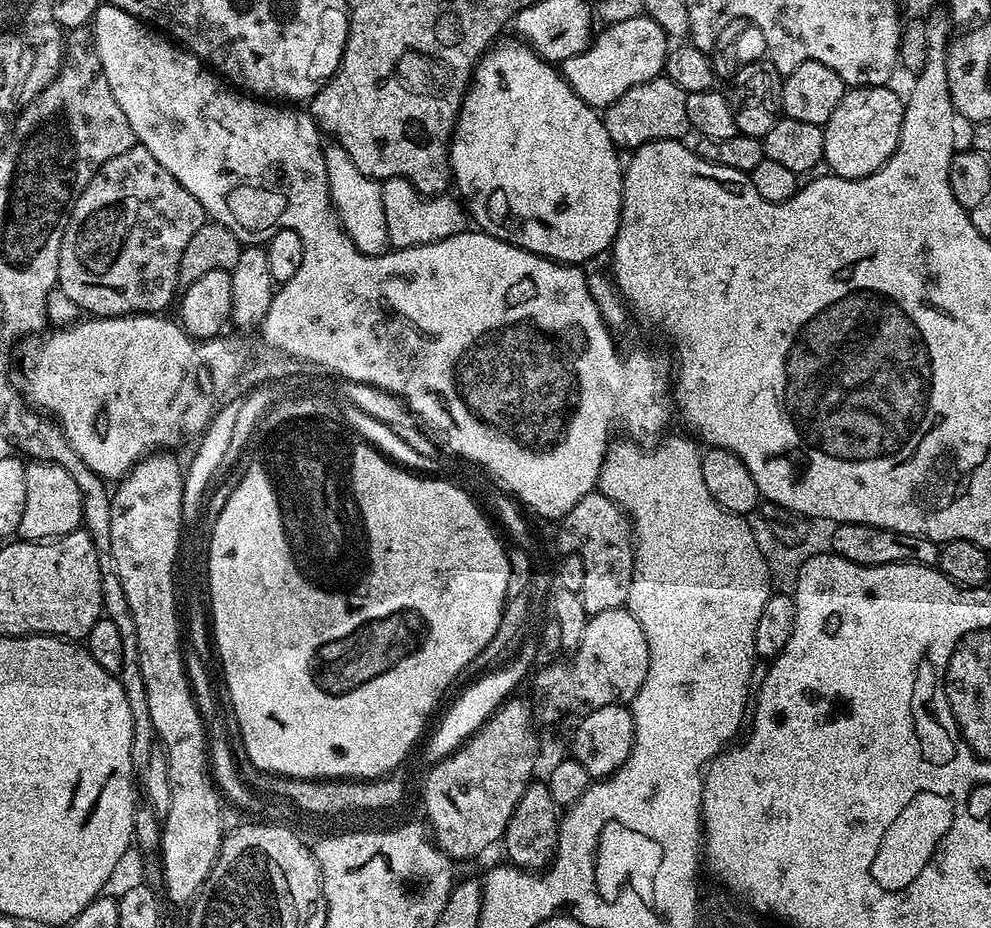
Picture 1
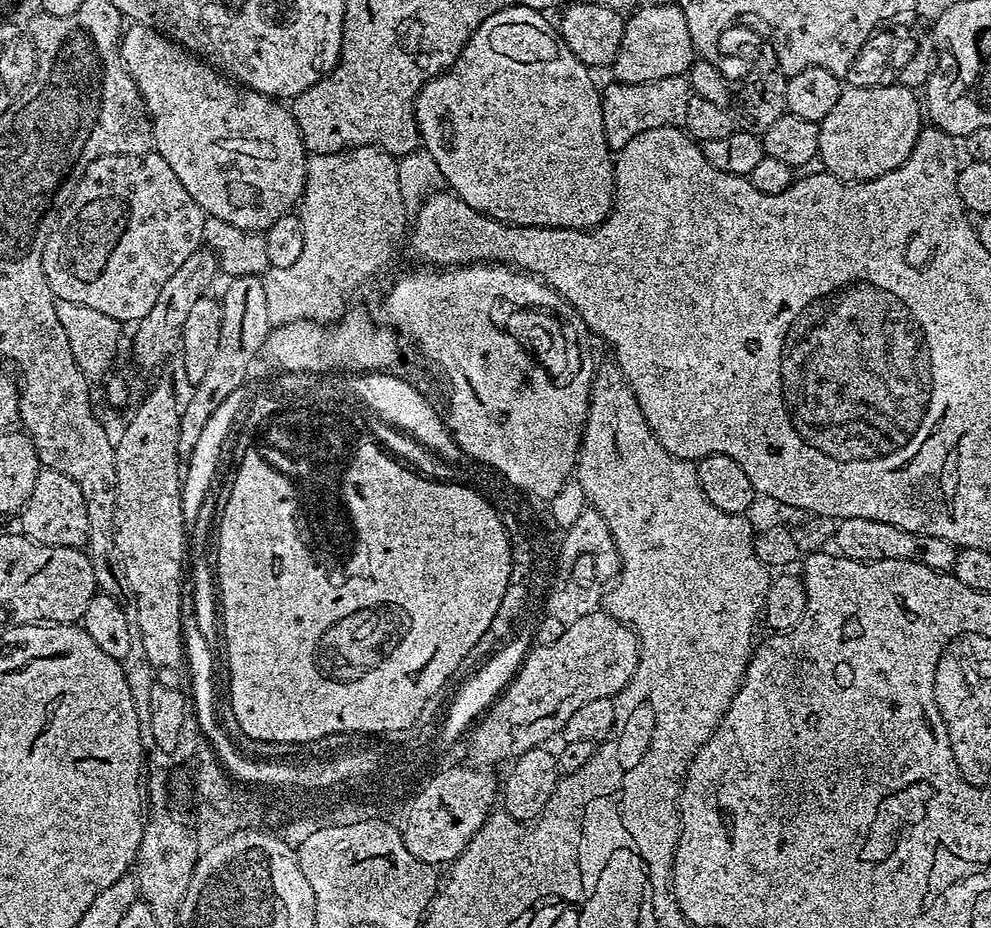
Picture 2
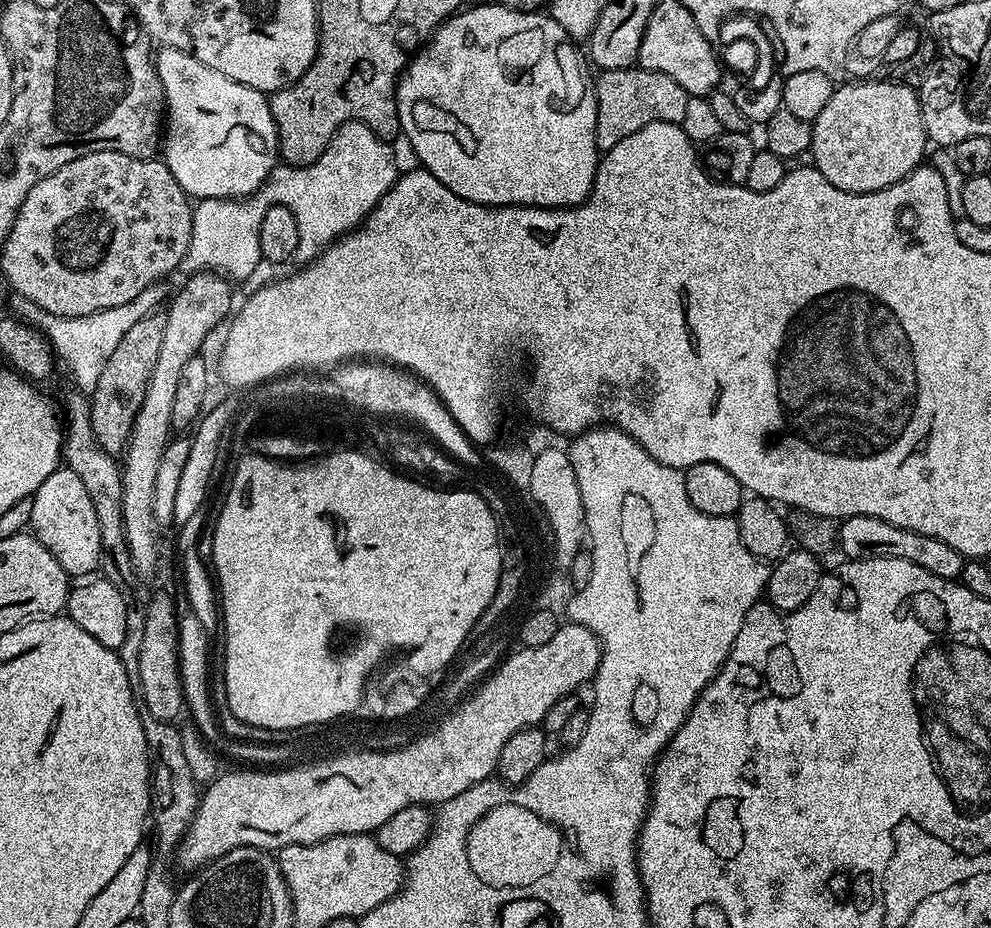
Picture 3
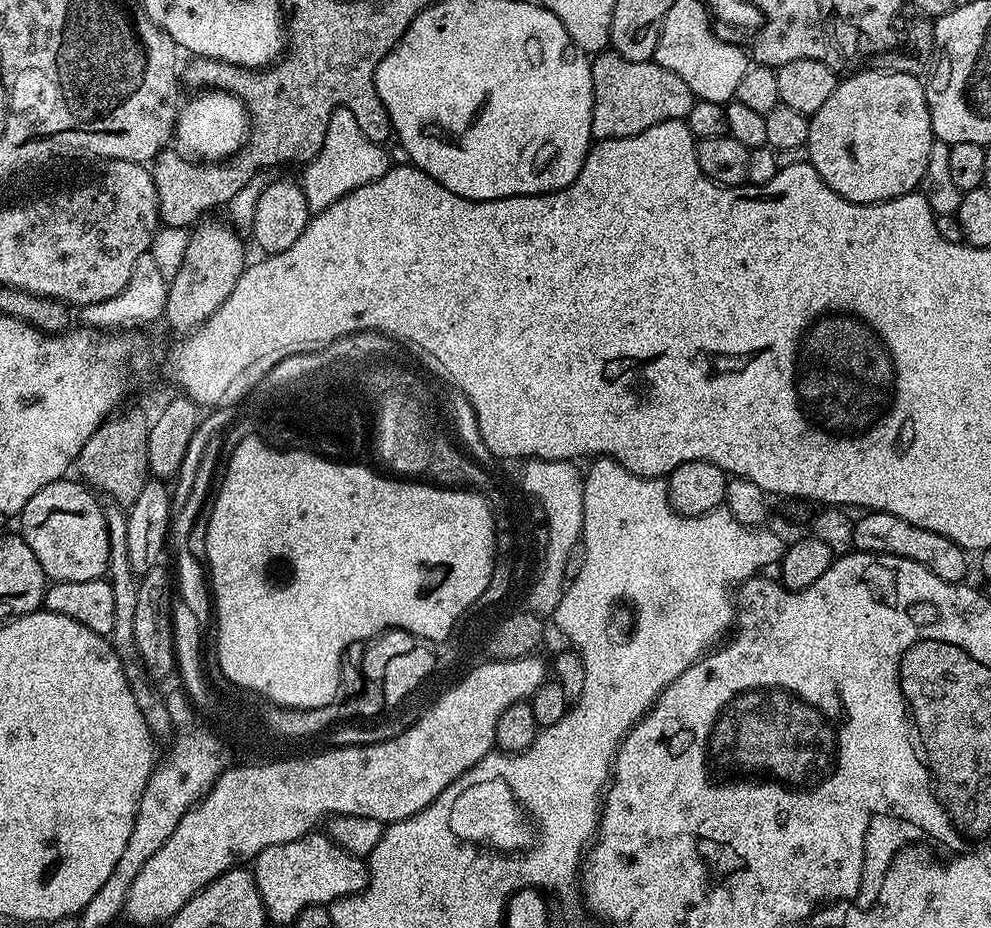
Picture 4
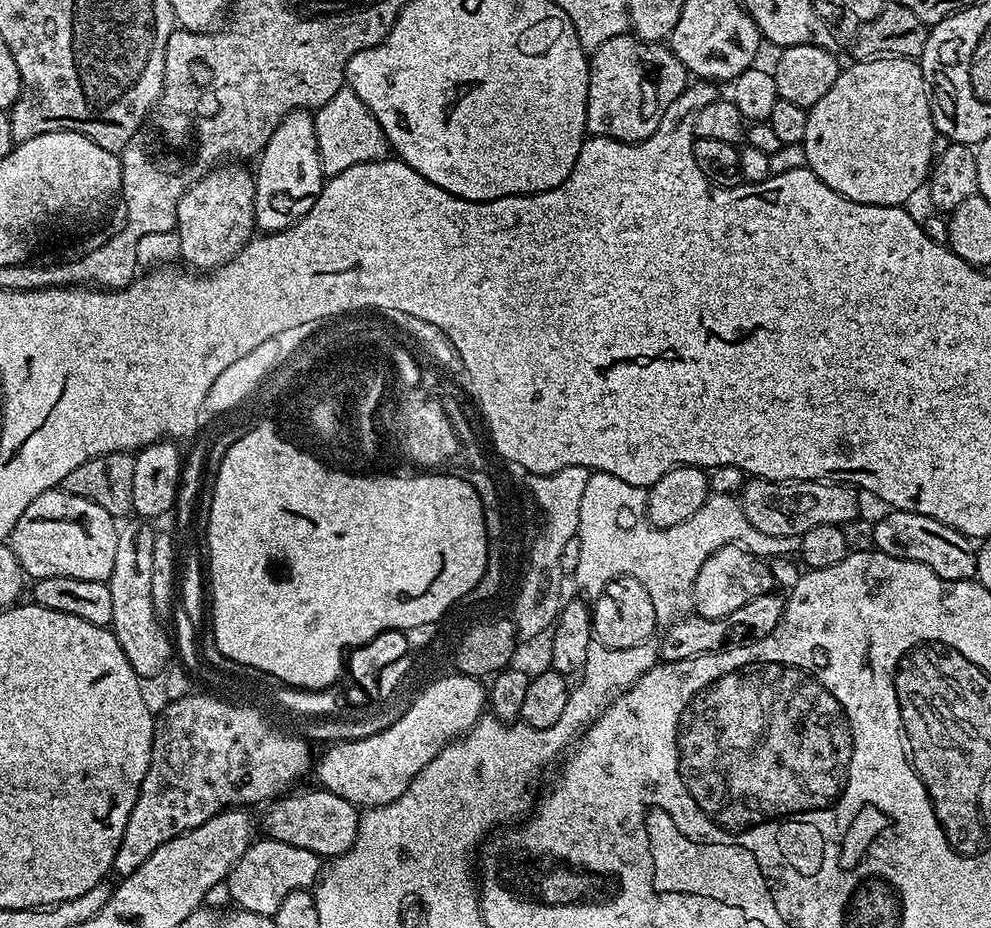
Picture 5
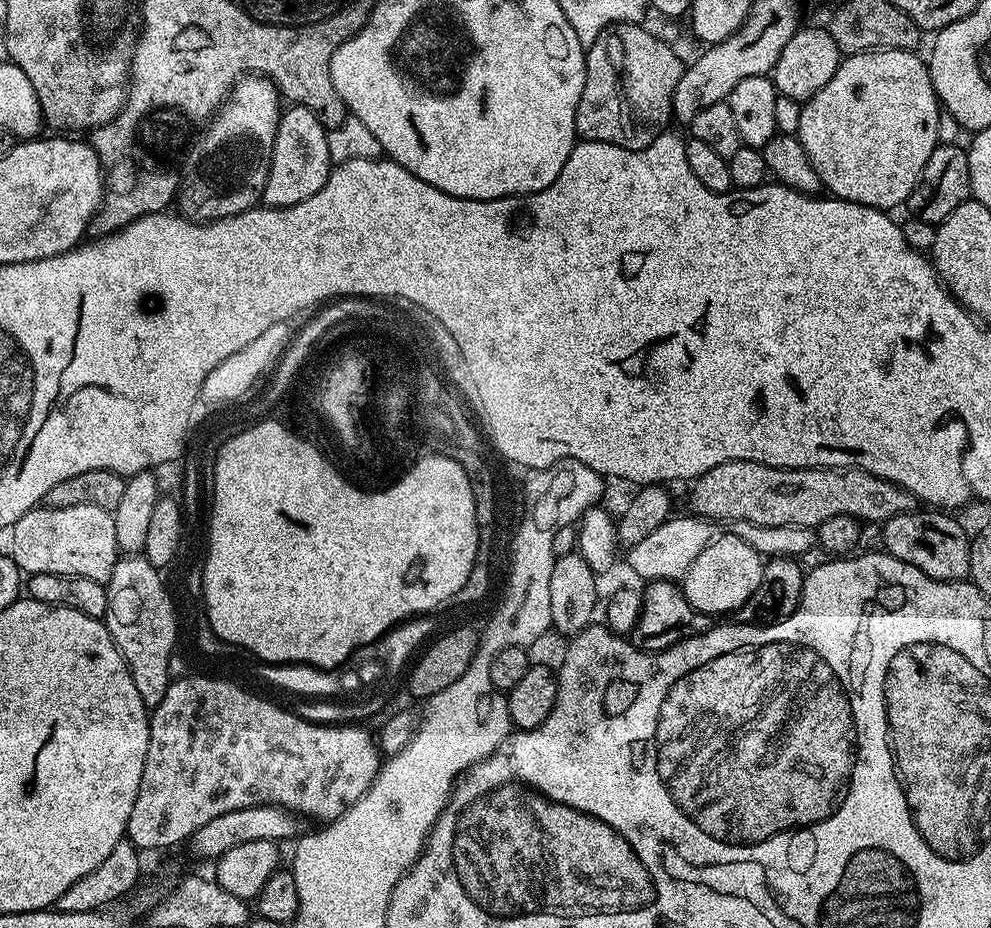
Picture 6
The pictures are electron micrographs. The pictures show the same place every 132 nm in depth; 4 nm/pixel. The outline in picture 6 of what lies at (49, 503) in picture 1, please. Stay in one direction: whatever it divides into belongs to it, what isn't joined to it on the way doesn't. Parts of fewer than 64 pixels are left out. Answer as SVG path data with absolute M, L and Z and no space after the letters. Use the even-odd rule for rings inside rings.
M37 506L18 518L10 535L12 561L24 574L70 574L94 578L94 582L107 585L120 552L112 513L98 506Z

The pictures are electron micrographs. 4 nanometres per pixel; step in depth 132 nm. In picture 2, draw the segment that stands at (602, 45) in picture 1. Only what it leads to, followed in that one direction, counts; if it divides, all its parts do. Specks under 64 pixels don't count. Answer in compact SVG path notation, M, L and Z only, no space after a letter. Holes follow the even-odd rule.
M666 2L662 6L654 6L645 3L645 8L640 8L631 17L624 21L624 33L620 49L614 61L616 68L615 79L621 84L637 84L638 82L650 82L658 78L670 78L671 76L683 76L698 59L694 50L694 42L690 42L690 29L686 26L686 14L674 2Z

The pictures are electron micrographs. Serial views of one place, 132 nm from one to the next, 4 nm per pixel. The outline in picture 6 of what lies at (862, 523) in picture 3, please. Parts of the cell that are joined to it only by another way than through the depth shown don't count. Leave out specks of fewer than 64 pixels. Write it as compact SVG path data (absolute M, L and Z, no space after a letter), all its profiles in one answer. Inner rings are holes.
M913 510L883 521L884 548L888 555L922 570L922 574L935 580L965 579L970 573L972 541L969 533L964 533L963 526L948 516L951 515L940 510Z

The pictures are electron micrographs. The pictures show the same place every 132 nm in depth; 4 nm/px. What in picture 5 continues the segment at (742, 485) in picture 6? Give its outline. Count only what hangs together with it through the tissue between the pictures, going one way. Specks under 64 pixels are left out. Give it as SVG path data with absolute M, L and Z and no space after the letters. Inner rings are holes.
M745 479L738 499L744 517L762 530L762 534L775 536L804 536L806 530L827 524L845 525L861 515L857 493L851 487L826 480L758 480Z

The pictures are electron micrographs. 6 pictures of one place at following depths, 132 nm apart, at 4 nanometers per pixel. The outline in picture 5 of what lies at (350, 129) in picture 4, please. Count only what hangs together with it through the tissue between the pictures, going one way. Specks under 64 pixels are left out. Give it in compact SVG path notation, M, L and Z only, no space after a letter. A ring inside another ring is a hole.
M350 87L340 88L338 94L330 98L330 102L315 109L312 121L325 177L337 176L342 174L342 170L350 170L350 166L382 160L389 155L390 145L382 126L378 126L378 122L372 117L372 111Z

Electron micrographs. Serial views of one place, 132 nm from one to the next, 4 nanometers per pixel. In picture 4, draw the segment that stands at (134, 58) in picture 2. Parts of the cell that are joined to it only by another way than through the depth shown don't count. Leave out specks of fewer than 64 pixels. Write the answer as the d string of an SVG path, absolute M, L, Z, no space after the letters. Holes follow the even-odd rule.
M200 90L193 100L185 99L180 106L180 115L176 117L174 144L185 156L196 162L223 162L236 155L248 143L250 121L244 103L237 96L219 90Z

